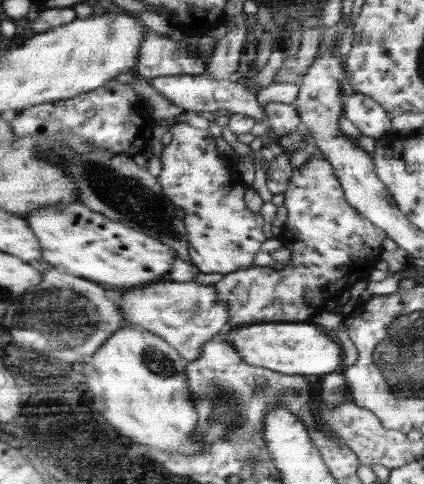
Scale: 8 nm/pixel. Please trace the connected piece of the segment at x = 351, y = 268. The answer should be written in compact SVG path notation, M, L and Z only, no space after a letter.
M317 152L292 173L288 189L284 192L283 205L287 209L287 219L279 238L292 255L288 267L277 271L273 266L252 266L226 274L215 284L220 301L228 307L227 322L234 327L258 322L309 321L316 313L326 311L330 301L338 301L340 295L349 291L354 283L362 280L369 282L376 263L382 261L380 256L385 251L382 243L387 237L386 232L348 203L338 173L330 161L317 155Z

